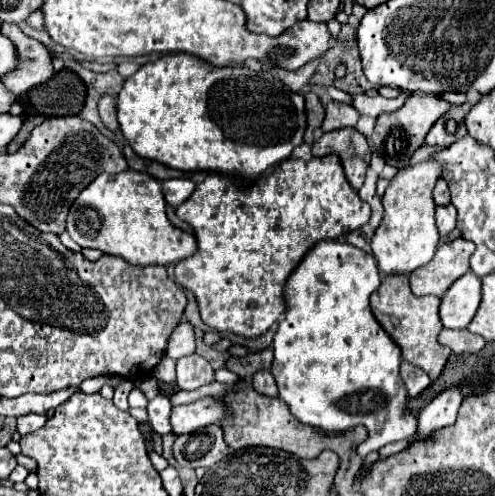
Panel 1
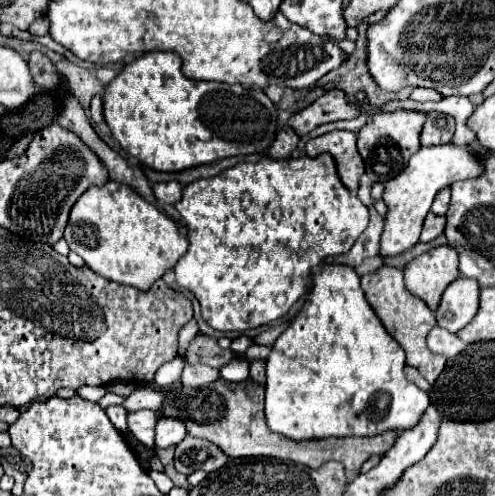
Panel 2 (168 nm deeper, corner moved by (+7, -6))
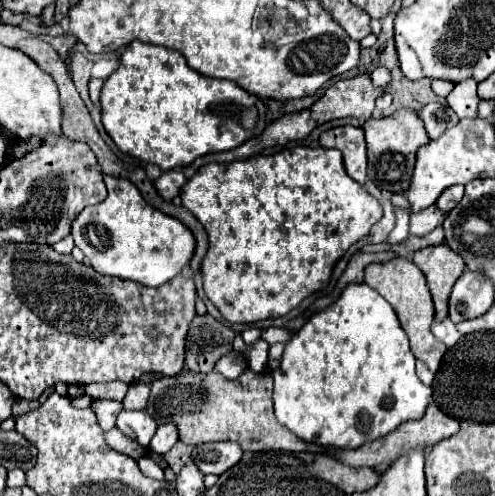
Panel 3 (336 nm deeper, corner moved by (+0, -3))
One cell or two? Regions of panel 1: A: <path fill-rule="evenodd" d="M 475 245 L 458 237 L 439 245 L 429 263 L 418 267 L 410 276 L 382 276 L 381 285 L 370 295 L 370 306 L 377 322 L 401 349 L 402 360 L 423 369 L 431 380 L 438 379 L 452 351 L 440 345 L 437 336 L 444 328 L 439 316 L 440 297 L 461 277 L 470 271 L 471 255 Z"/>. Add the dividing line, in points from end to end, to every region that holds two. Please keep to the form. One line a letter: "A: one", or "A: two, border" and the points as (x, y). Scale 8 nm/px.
A: two, border (408, 276), (409, 287), (416, 295), (433, 294), (439, 298)

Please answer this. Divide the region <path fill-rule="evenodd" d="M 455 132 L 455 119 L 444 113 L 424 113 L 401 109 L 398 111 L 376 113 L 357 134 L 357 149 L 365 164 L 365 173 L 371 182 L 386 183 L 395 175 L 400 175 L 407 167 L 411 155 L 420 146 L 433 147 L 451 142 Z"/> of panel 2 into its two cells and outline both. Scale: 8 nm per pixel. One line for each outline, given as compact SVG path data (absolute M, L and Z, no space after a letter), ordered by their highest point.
M401 109L376 113L357 134L357 149L365 164L365 173L371 182L386 183L395 175L400 175L407 167L411 155L420 150L420 134L426 124L427 114L422 111Z
M428 113L426 124L420 134L420 143L423 147L445 145L451 142L455 132L455 119L444 113Z

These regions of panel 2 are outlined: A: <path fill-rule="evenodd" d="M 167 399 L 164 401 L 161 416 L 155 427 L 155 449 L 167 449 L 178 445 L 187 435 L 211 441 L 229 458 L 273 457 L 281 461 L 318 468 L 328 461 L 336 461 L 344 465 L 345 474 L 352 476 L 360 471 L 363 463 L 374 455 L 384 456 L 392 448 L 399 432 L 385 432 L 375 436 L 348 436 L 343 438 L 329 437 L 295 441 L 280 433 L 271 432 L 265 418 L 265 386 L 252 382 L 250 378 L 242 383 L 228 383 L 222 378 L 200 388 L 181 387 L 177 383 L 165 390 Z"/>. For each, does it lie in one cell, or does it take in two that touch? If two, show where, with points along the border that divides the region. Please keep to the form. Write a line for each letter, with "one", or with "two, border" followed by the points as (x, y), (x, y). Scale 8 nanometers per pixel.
A: two, border (161, 416), (180, 417), (187, 434)

